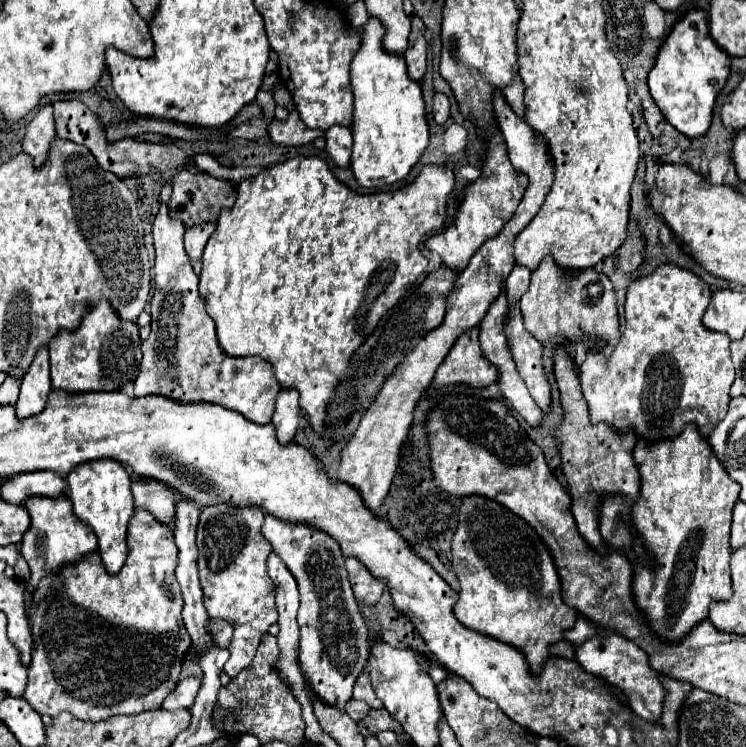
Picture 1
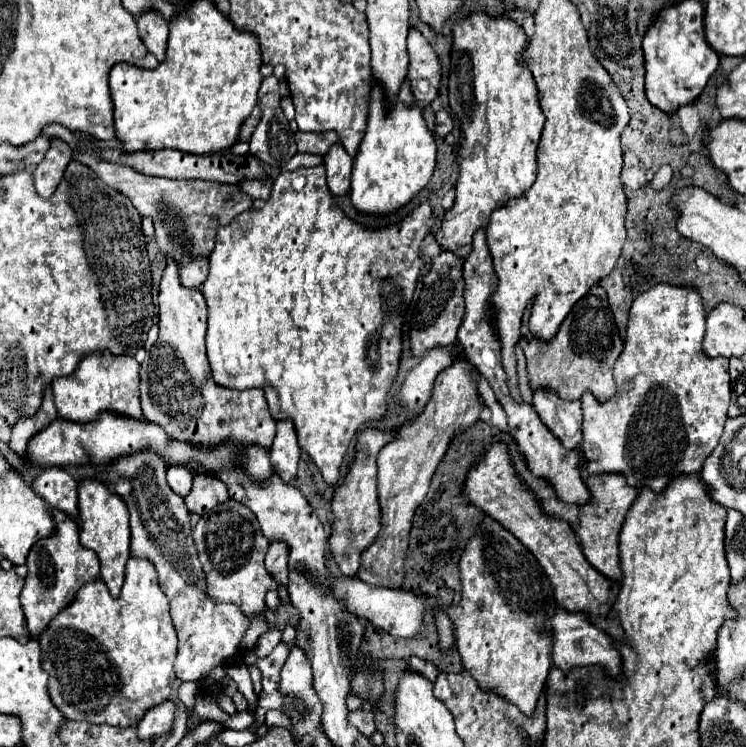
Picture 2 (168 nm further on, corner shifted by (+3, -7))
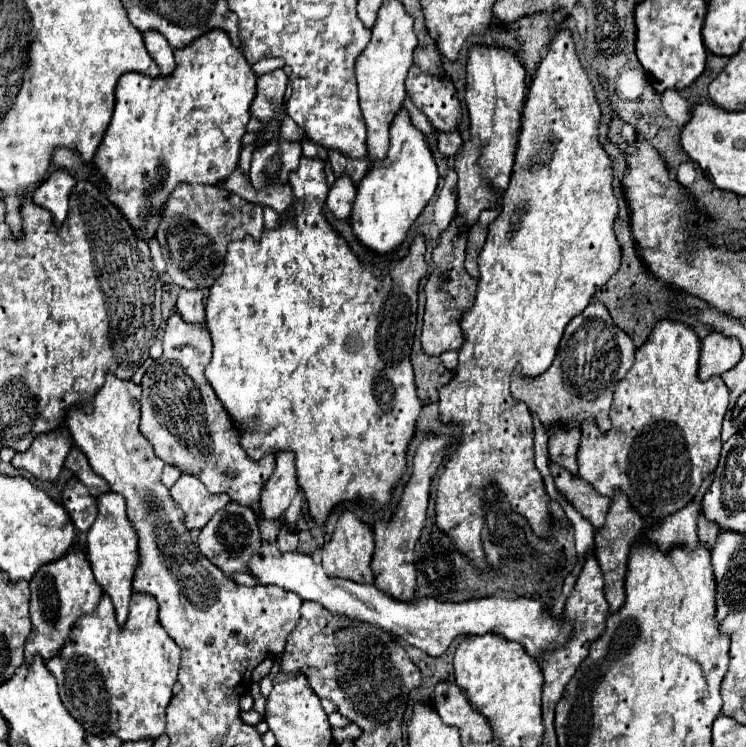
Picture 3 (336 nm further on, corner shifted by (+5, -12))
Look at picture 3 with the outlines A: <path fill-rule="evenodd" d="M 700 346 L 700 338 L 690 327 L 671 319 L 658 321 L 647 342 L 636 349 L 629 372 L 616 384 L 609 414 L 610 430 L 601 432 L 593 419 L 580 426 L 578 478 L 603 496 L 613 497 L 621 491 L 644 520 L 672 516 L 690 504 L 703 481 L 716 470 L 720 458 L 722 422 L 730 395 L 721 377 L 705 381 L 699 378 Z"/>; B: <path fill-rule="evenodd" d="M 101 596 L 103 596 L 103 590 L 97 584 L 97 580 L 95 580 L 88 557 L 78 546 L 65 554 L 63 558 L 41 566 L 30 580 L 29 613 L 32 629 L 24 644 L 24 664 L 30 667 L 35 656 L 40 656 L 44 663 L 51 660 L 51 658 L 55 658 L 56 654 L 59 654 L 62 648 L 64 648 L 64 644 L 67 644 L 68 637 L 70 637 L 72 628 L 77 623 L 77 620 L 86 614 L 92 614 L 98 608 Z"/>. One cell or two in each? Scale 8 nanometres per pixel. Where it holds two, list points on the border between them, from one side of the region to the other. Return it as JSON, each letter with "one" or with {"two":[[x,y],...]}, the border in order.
{"A":"one","B":"one"}

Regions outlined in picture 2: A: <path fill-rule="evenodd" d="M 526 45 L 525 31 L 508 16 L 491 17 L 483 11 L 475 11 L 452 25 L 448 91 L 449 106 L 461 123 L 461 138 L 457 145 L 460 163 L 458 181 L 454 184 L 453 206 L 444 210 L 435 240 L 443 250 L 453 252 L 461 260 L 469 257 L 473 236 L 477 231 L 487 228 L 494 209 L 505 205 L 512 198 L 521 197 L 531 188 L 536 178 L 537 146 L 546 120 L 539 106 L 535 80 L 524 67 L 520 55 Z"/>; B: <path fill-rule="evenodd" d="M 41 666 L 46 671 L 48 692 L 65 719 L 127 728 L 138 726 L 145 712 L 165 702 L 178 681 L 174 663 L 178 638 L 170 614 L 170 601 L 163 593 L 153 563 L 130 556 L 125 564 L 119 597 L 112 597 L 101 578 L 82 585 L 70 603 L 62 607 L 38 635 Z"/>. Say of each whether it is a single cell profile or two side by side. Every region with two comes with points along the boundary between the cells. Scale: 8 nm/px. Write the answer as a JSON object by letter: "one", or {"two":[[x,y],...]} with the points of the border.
{"A":"one","B":"one"}

